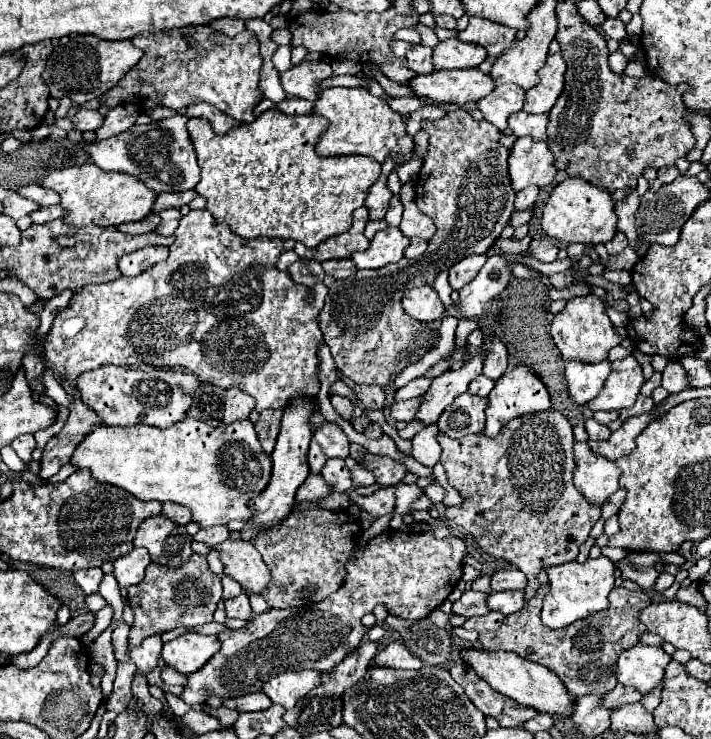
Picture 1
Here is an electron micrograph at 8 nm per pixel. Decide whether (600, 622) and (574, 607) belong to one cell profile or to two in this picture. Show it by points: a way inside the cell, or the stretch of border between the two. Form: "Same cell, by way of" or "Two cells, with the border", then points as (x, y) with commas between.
Two cells, with the border (557, 629), (570, 626), (578, 619), (585, 619), (588, 615), (606, 610), (606, 607), (609, 607), (610, 596)

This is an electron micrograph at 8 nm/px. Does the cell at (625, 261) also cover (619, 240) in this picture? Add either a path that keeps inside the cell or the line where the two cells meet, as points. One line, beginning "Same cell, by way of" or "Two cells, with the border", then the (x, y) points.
Two cells, with the border (610, 256), (617, 256), (621, 254), (629, 245)

